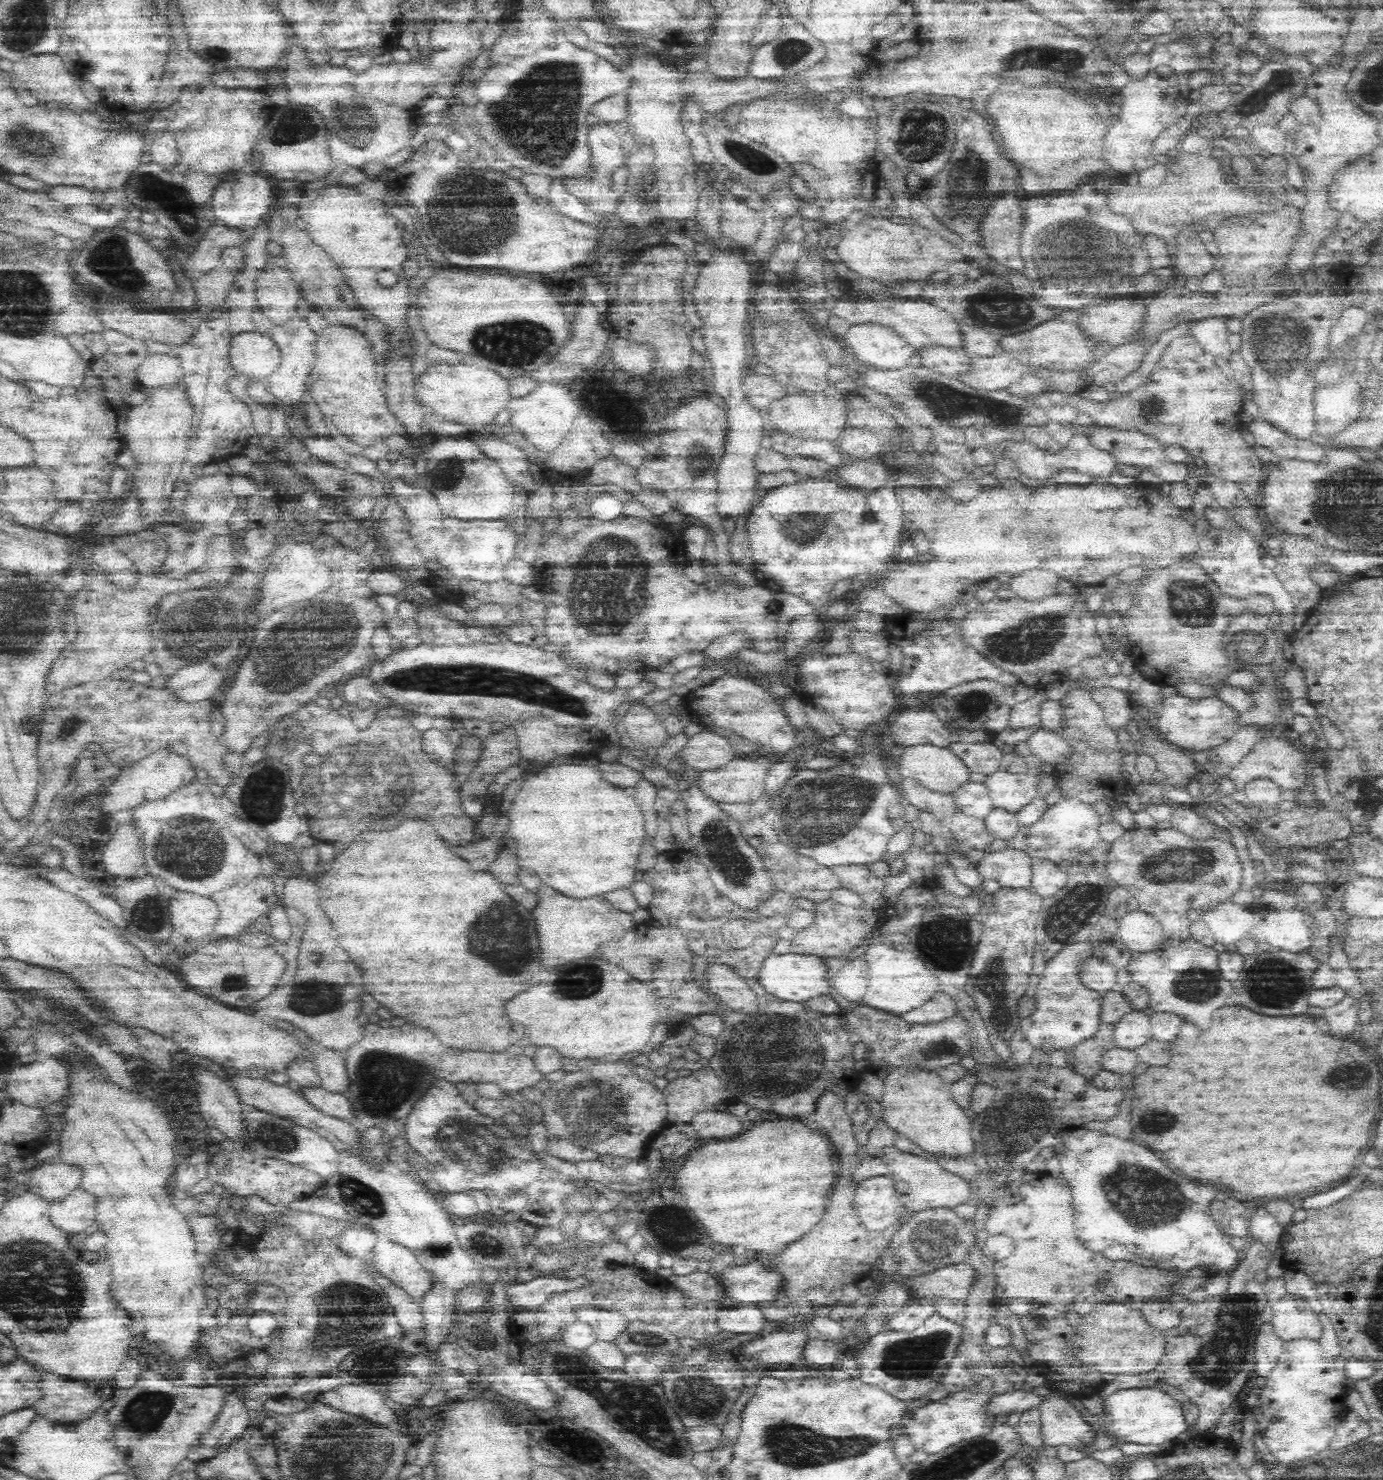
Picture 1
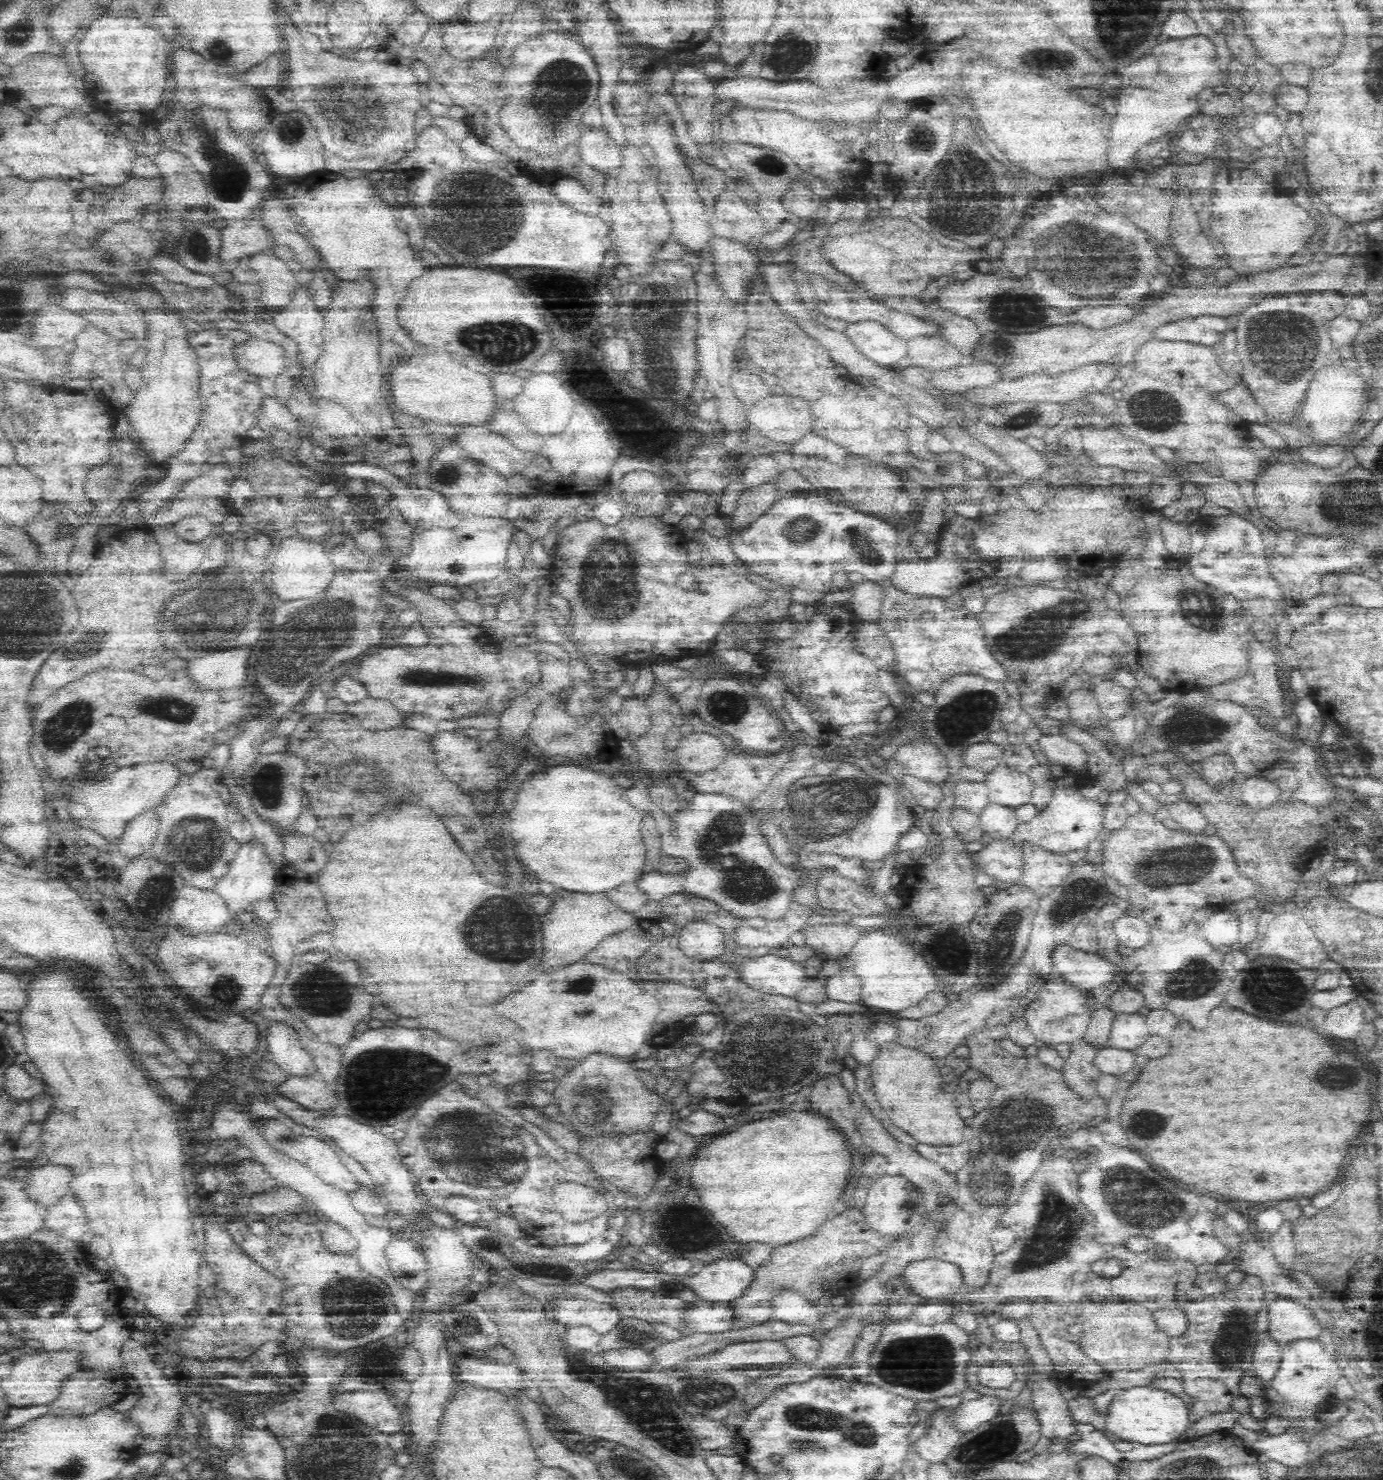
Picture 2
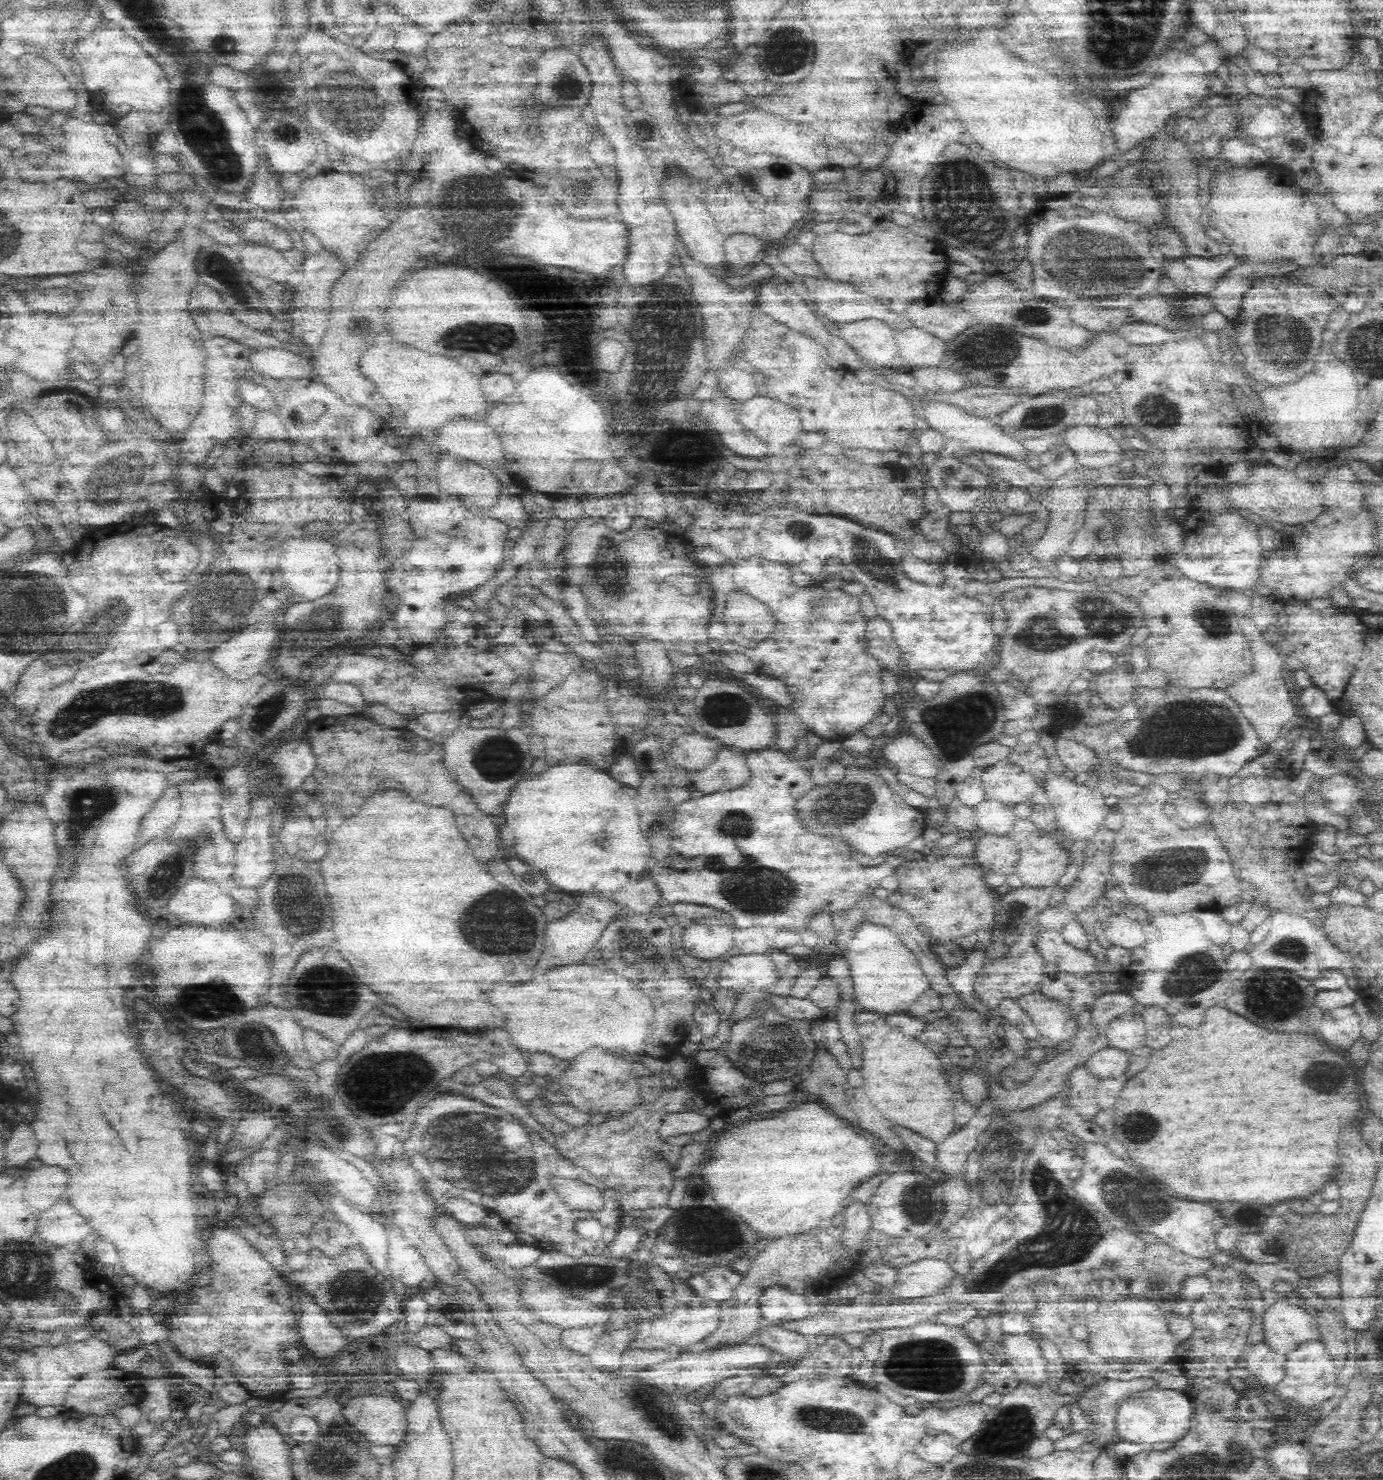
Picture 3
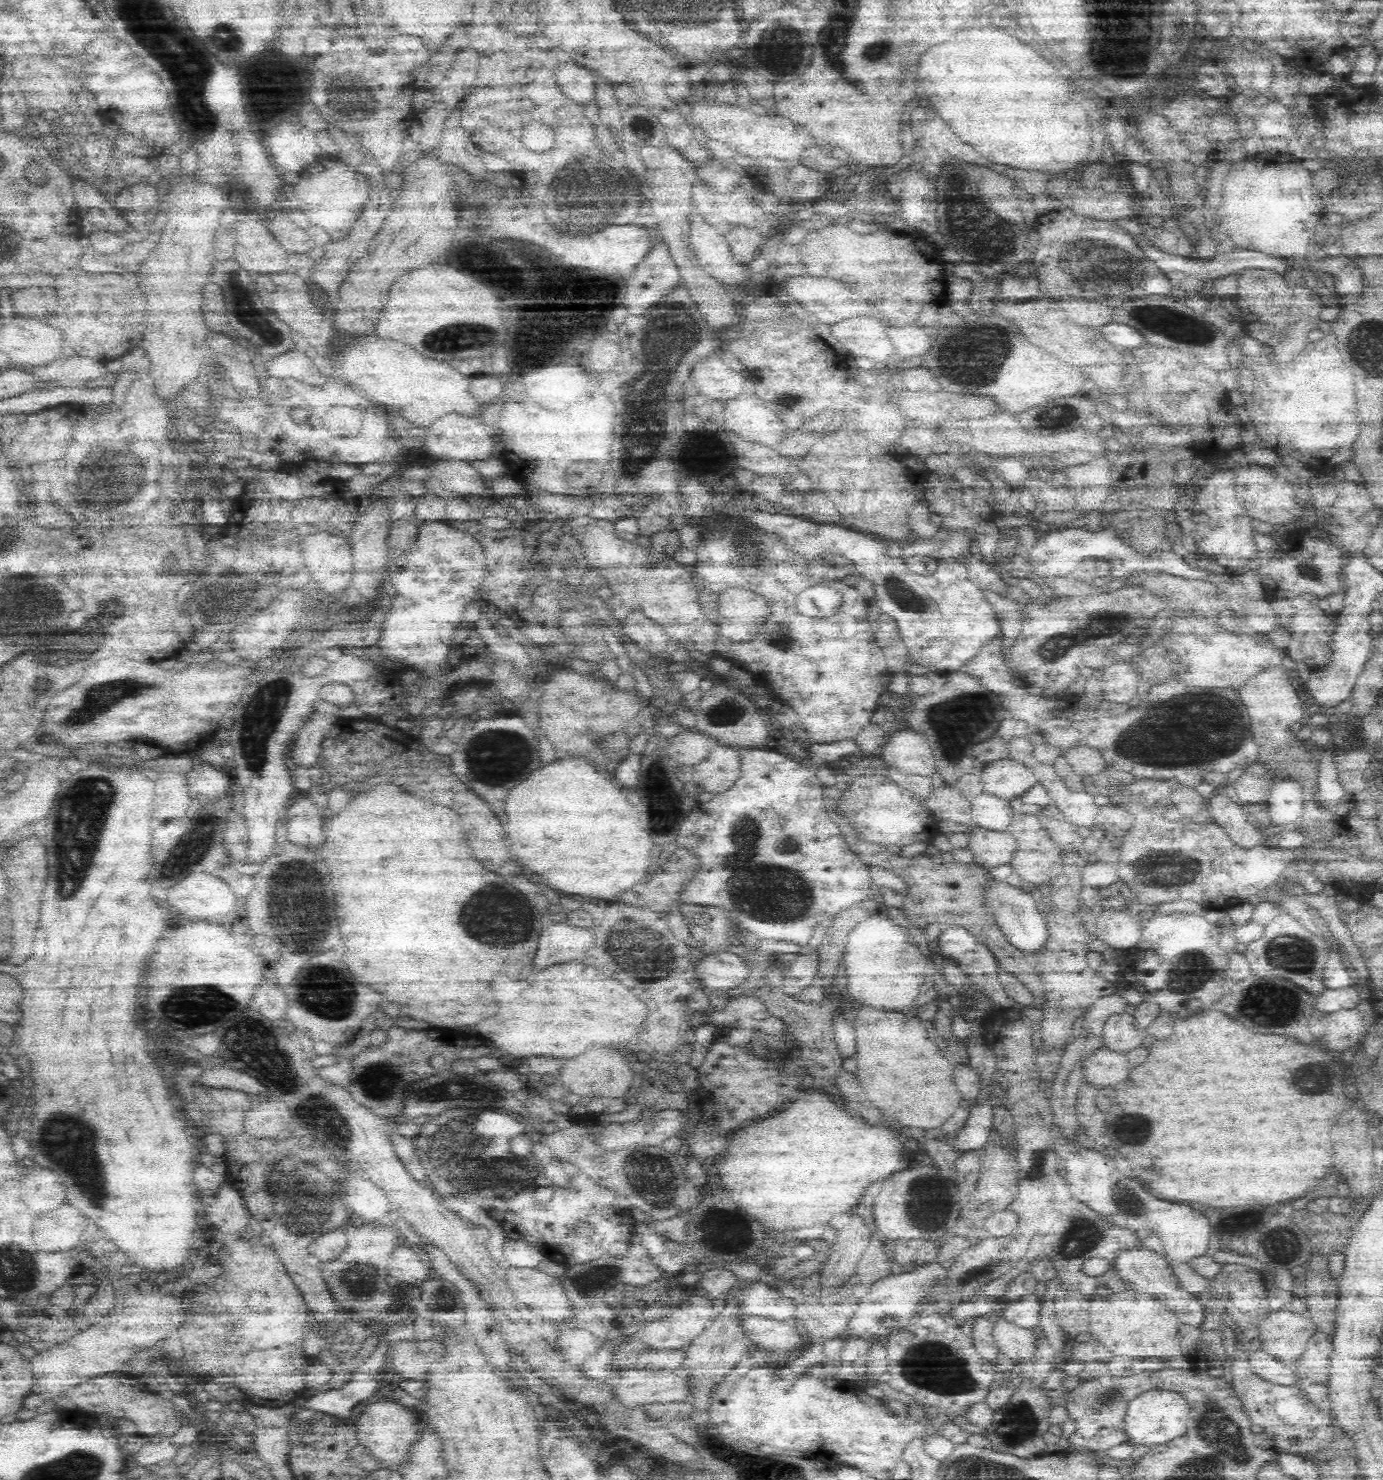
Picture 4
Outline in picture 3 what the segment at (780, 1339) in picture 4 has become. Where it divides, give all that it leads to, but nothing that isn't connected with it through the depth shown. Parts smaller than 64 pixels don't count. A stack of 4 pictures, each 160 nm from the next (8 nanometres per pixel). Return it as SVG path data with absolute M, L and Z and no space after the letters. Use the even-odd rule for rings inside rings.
M762 1323L762 1326L755 1330L752 1342L760 1344L768 1350L778 1352L786 1360L804 1358L809 1354L808 1338L800 1333L783 1328L780 1323Z

